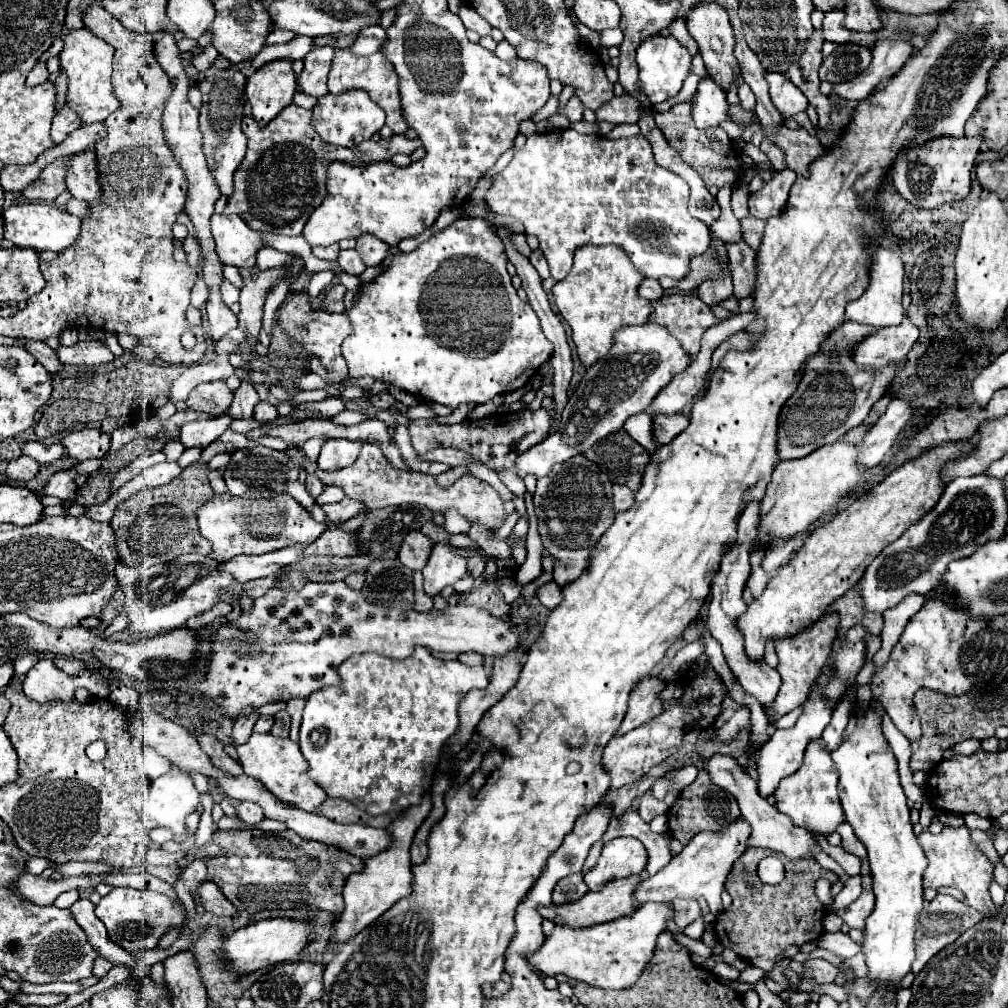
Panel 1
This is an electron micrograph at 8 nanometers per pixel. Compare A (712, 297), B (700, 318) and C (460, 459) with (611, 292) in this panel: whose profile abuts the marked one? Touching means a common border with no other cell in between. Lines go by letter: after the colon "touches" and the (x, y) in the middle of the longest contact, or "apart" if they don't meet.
A: apart
B: touches (651, 312)
C: apart

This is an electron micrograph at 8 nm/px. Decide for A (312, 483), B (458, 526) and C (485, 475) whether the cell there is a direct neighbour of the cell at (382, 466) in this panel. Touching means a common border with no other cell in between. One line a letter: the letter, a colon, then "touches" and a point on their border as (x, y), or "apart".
A: touches (317, 477)
B: touches (460, 514)
C: touches (489, 484)

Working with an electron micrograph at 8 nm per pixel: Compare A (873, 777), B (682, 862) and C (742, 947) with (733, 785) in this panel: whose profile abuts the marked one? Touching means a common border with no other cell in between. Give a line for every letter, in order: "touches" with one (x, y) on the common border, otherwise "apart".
A: apart
B: touches (750, 828)
C: touches (772, 850)

